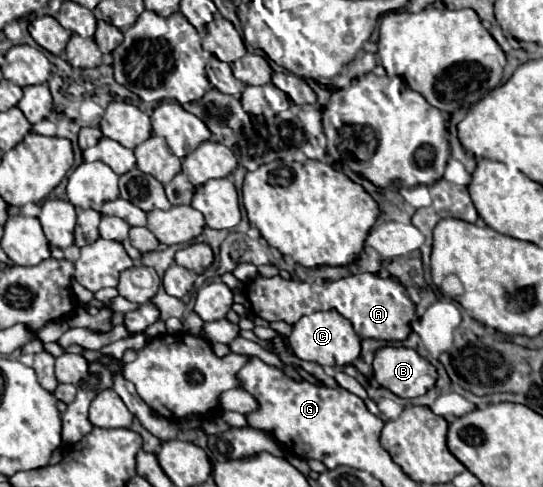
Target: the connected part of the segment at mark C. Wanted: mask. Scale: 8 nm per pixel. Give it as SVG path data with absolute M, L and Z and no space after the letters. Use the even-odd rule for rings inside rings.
M337 310L303 316L297 324L293 324L289 342L299 360L317 362L321 366L345 366L351 364L361 354L361 338L355 334L351 322L343 318Z

